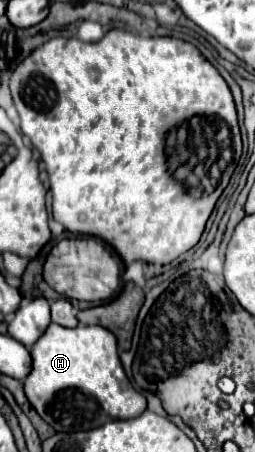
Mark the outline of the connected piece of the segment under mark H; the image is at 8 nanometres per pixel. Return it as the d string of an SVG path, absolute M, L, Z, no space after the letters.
M52 323L46 329L46 333L36 341L36 345L32 349L32 361L34 361L32 371L24 379L26 397L32 403L32 407L36 409L36 413L48 425L52 425L56 431L64 431L64 433L88 431L88 429L96 429L108 421L138 417L146 409L146 397L140 395L138 391L134 391L134 387L130 385L130 381L122 369L122 363L120 363L118 351L116 351L116 337L104 327L80 325L74 329L66 329L66 327Z

